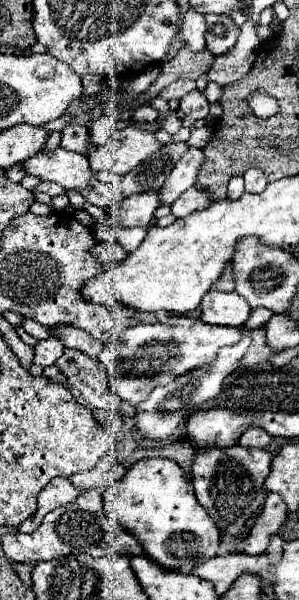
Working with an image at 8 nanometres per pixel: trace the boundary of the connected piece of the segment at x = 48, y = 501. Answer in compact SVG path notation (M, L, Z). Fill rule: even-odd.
M56 477L52 479L38 495L38 509L32 517L28 517L22 525L20 525L20 531L22 533L32 533L38 529L40 521L56 507L60 505L66 505L70 501L74 501L78 495L82 495L84 491L80 487L74 487L72 481L68 477Z

